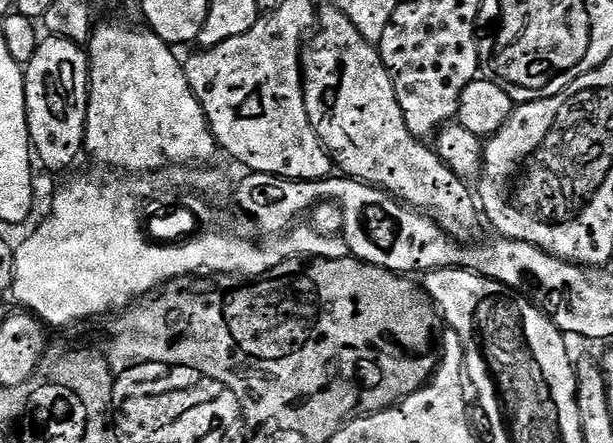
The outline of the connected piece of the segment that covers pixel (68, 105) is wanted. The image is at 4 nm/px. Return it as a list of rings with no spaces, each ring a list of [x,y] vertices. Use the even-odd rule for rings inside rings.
[[[47,37],[40,42],[35,56],[25,64],[25,101],[27,124],[33,155],[51,171],[63,171],[85,151],[83,138],[87,124],[89,55],[80,44],[68,39]]]

